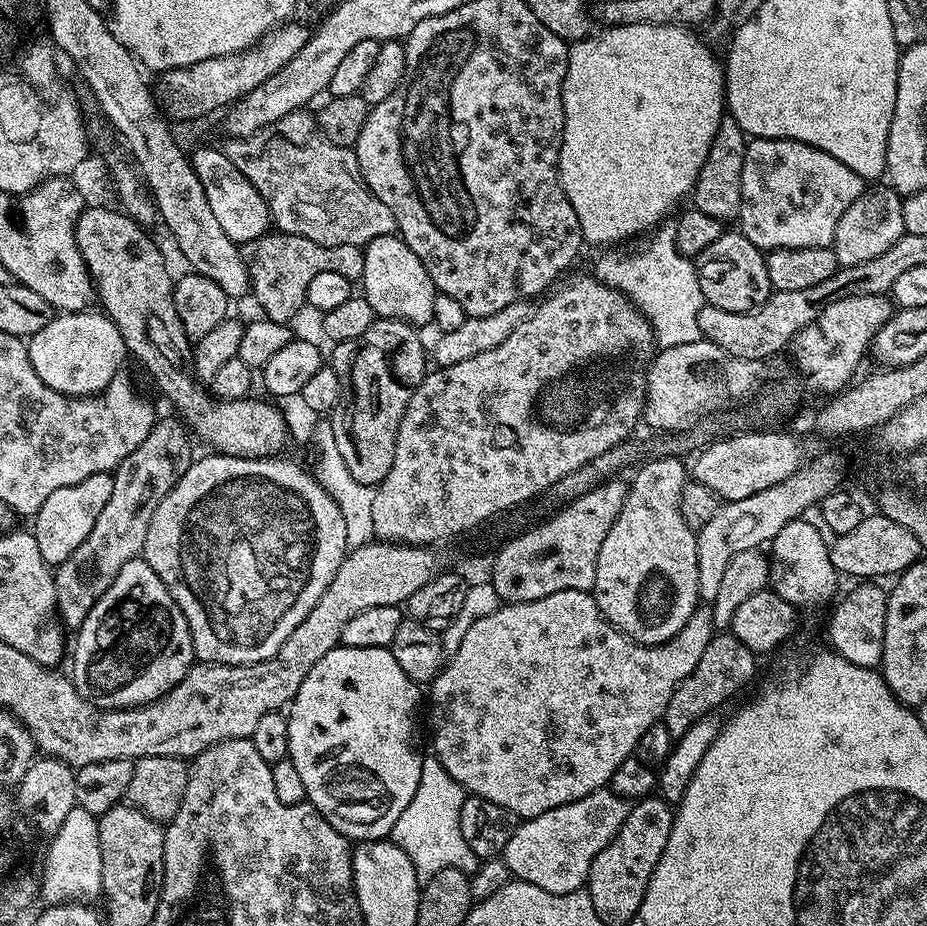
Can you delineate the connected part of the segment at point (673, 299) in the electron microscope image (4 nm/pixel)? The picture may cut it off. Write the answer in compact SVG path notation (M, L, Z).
M663 223L646 246L632 254L604 254L592 269L593 276L630 298L632 304L647 318L660 348L686 345L700 340L698 314L705 306L695 263L677 248L675 223Z

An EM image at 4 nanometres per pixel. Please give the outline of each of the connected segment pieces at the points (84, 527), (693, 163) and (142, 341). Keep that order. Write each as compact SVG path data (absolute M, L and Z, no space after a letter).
M112 472L90 474L90 478L82 478L82 482L74 482L74 486L62 486L62 490L54 490L46 502L36 511L31 521L32 537L38 542L38 550L49 566L58 566L86 542L86 534L94 530L94 522L98 522L98 514L110 502L110 494L114 494Z
M639 24L638 26L608 26L603 29L604 33L593 34L587 40L575 41L568 49L568 65L566 66L566 78L562 86L562 110L564 111L564 137L560 143L560 185L566 194L566 198L570 198L570 206L574 206L574 214L578 214L578 226L584 235L584 244L616 244L619 240L628 240L631 236L636 236L639 232L651 233L665 219L663 217L679 202L680 199L687 197L692 189L696 186L696 179L702 170L702 166L706 162L706 154L710 154L710 142L714 142L714 134L718 134L720 124L726 119L726 101L724 99L724 70L721 61L716 61L716 56L695 36L695 31L689 30L687 27L679 24L663 24L662 26L654 26L653 24Z
M85 207L76 219L76 245L86 262L88 273L92 275L99 307L111 318L114 326L118 326L118 334L122 334L125 349L131 355L133 352L137 362L152 375L157 390L181 412L179 415L186 421L187 427L193 433L196 431L206 443L213 444L217 453L245 456L251 460L279 457L283 453L280 451L288 444L288 424L278 409L260 400L252 400L253 398L218 400L205 389L205 393L200 389L203 388L201 381L196 379L192 371L194 348L174 306L174 276L168 273L168 264L164 261L159 246L144 233L147 231L123 212L112 208Z

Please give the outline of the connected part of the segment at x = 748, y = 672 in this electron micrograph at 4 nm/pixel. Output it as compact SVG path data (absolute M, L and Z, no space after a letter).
M717 634L712 637L710 646L702 654L698 666L674 690L670 706L664 711L663 724L668 727L673 738L678 738L694 726L694 722L705 719L715 708L720 708L739 688L744 688L756 676L757 653L752 652L738 638L731 634Z

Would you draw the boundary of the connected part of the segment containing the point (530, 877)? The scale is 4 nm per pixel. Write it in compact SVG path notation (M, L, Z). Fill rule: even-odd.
M607 787L599 788L578 802L546 810L546 814L517 823L502 859L517 880L530 882L550 894L579 892L587 885L594 858L615 838L627 816L625 800Z

